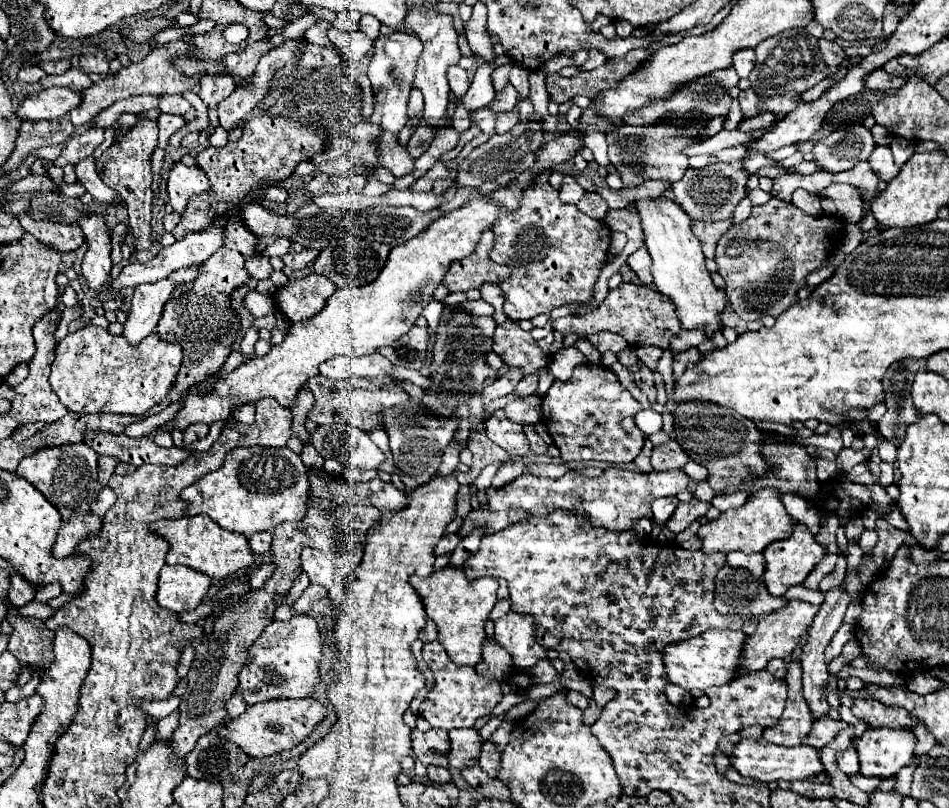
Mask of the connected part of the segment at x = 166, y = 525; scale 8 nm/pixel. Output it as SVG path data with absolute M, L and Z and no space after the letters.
M184 515L182 519L162 519L152 523L150 529L166 537L166 541L170 541L170 551L166 555L168 565L186 565L200 573L206 573L212 579L214 577L222 579L226 575L246 571L254 563L248 539L244 535L224 531L218 523L214 523L206 515L194 515L194 517Z

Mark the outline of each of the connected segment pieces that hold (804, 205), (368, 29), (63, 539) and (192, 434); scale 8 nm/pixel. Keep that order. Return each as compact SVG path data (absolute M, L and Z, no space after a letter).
M796 189L792 195L792 203L796 207L800 207L802 211L806 211L808 215L820 215L822 207L820 207L820 197L814 193L808 193L804 189Z
M362 15L360 19L360 31L364 31L372 41L380 35L380 21L370 15Z
M74 513L70 521L62 521L58 529L56 543L52 547L54 557L68 557L76 551L76 545L90 533L98 533L102 527L102 517L96 513Z
M194 423L190 425L186 431L184 431L184 443L194 443L194 441L200 441L208 435L208 425L204 423Z

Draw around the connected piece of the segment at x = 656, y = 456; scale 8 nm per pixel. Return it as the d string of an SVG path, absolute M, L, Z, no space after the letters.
M664 443L652 449L652 467L654 471L668 471L668 469L682 469L690 457L686 457L686 451L676 443Z

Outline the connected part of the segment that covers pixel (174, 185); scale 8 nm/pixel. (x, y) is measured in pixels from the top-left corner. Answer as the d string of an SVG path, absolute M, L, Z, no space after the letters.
M172 163L172 169L168 173L168 185L166 185L170 205L176 213L182 213L186 209L186 201L194 193L210 191L208 177L198 167L186 167L182 163Z

